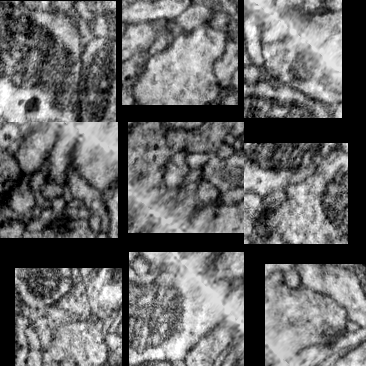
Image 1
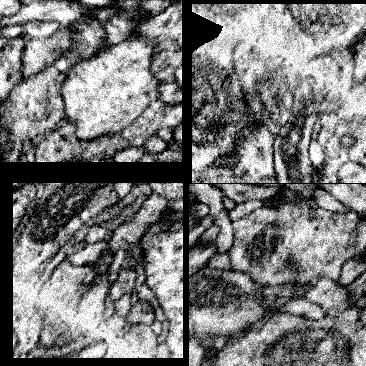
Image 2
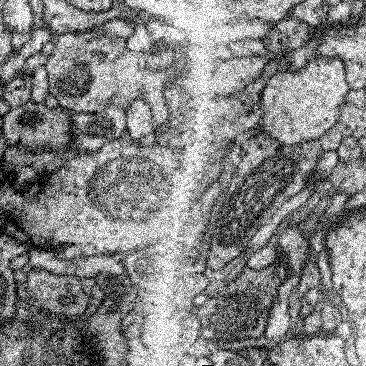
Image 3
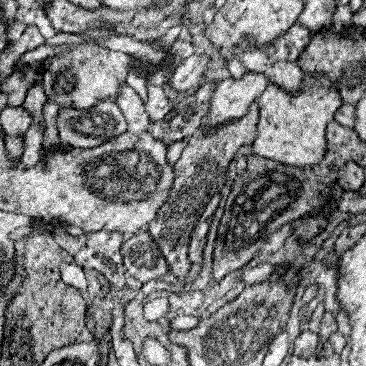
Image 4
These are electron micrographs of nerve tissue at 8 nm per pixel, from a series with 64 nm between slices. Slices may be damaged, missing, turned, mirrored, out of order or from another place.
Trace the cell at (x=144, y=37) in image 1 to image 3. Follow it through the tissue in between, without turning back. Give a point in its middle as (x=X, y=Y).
(x=232, y=76)

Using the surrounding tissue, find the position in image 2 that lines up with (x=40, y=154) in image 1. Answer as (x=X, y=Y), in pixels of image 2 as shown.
(x=111, y=265)

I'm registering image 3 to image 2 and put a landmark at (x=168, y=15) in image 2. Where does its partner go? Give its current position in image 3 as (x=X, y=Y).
(x=361, y=35)

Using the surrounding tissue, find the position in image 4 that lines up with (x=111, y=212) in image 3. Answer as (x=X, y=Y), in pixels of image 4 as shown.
(x=111, y=199)

